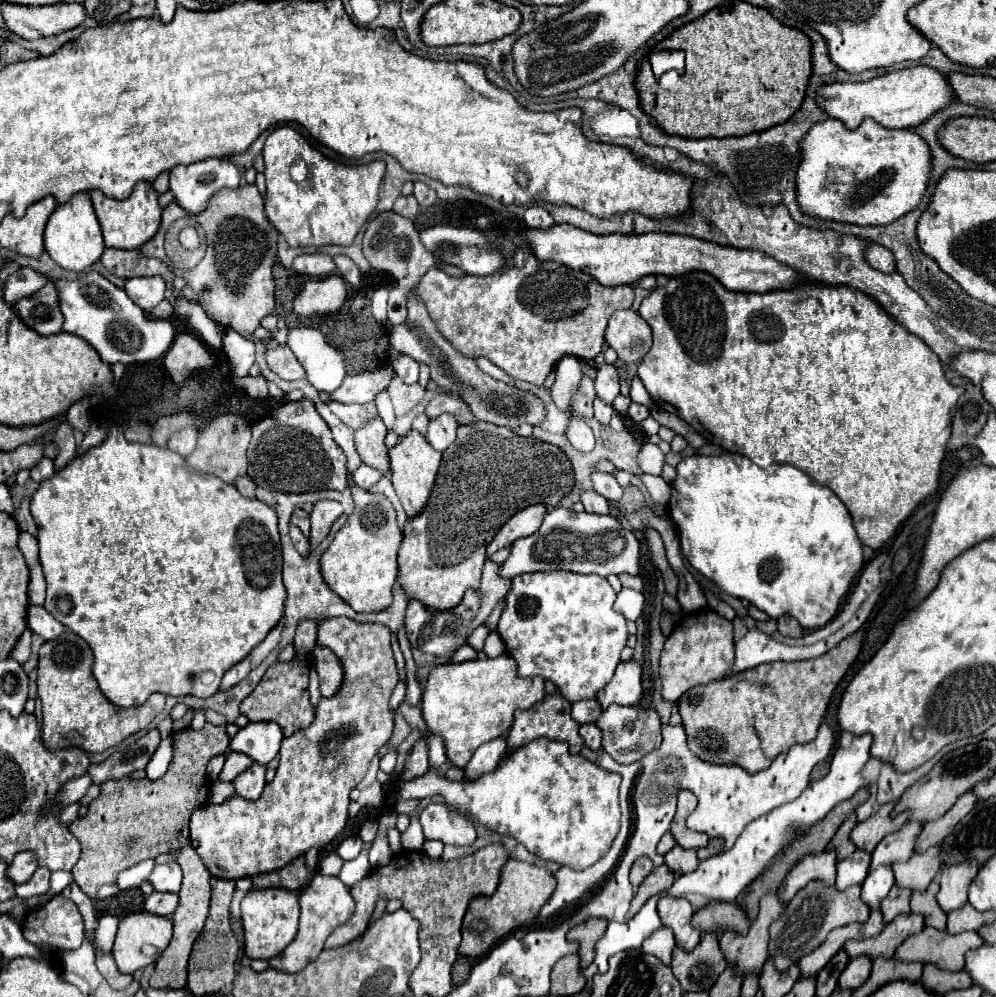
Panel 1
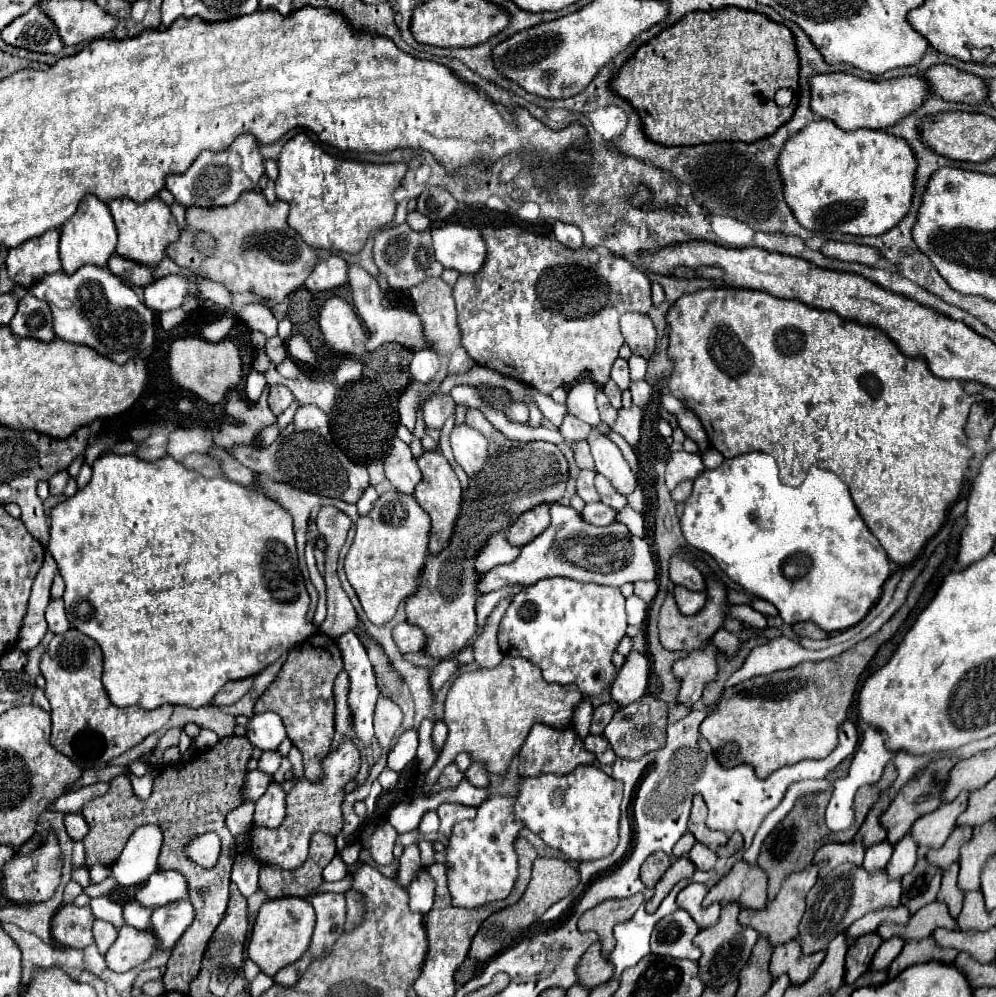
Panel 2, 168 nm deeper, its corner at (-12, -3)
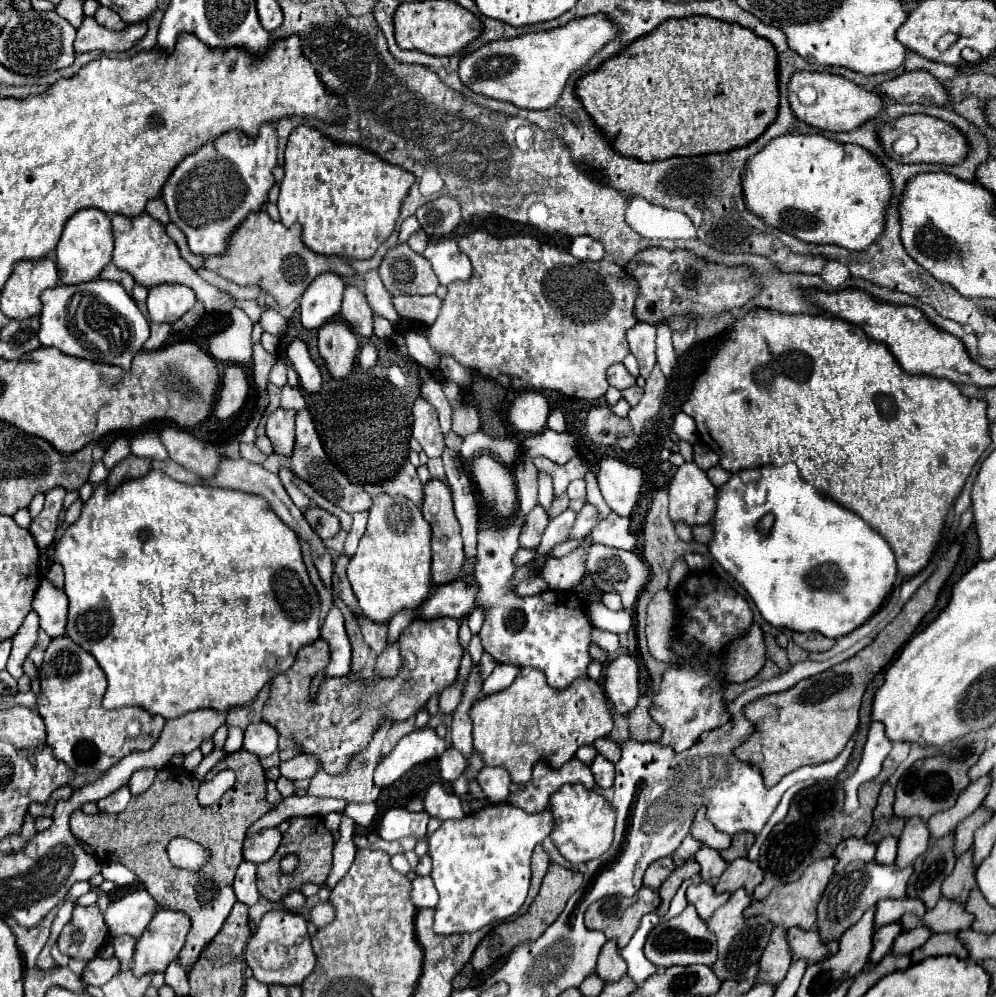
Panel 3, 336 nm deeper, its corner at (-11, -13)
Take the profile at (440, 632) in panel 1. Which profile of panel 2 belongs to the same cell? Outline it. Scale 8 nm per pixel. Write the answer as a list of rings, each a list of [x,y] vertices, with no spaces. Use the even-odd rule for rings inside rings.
[[[406,622],[398,624],[398,626],[392,630],[392,638],[394,638],[394,642],[396,642],[396,646],[398,646],[398,650],[400,650],[402,654],[418,652],[418,650],[422,650],[424,644],[426,644],[426,638],[424,638],[422,630],[416,628],[416,626],[408,626]]]

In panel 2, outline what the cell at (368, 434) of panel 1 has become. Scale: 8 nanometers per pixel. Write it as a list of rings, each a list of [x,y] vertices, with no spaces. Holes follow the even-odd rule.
[[[398,438],[392,440],[392,448],[384,458],[384,474],[402,494],[412,494],[422,480],[422,474],[410,448]]]

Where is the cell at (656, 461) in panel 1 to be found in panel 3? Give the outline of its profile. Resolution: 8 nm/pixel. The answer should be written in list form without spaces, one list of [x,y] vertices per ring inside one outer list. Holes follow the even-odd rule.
[[[685,462],[677,468],[669,484],[669,516],[673,522],[683,520],[689,526],[707,524],[715,512],[715,486],[695,464]]]

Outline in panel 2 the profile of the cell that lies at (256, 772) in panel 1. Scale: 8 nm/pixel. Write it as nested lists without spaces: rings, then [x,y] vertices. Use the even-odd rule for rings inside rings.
[[[274,782],[274,786],[270,786],[266,794],[256,802],[254,826],[278,828],[284,816],[286,816],[286,792],[282,790],[280,784]]]

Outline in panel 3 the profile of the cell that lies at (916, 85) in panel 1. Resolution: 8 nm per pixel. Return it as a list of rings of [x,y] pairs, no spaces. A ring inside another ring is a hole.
[[[795,72],[789,82],[789,100],[793,114],[805,124],[827,130],[827,132],[851,132],[863,126],[867,120],[875,120],[885,108],[883,94],[875,90],[865,90],[845,76],[835,76],[827,72]]]

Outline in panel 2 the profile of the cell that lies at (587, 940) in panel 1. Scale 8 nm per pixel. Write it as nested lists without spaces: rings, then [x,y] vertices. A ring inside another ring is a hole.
[[[636,894],[632,898],[622,898],[622,900],[604,900],[596,904],[594,908],[586,910],[578,922],[580,930],[596,930],[602,942],[602,954],[610,956],[614,950],[614,926],[618,922],[630,920],[638,906],[644,902],[642,894]]]

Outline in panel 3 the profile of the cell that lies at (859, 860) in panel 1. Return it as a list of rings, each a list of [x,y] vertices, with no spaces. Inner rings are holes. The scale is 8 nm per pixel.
[[[883,838],[877,844],[877,854],[875,854],[875,862],[877,864],[895,864],[895,856],[897,856],[897,840],[895,838]]]

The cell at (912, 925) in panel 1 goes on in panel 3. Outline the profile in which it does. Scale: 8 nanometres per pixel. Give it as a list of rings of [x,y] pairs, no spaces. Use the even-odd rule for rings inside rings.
[[[941,898],[933,910],[925,912],[925,916],[921,920],[915,918],[913,914],[907,914],[899,922],[903,926],[903,932],[913,930],[917,926],[927,926],[931,930],[931,934],[943,934],[943,932],[969,930],[973,916],[965,912],[963,904],[959,904],[955,900]]]

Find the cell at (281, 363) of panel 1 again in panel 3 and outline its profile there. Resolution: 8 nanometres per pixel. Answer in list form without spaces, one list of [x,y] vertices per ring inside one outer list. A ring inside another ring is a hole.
[[[277,360],[277,364],[275,364],[273,370],[271,370],[269,380],[271,380],[275,386],[279,386],[279,388],[283,388],[283,386],[287,384],[287,366],[285,366],[283,360]]]

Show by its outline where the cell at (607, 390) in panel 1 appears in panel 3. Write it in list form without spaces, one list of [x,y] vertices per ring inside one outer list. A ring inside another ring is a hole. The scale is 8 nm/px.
[[[613,364],[609,370],[607,370],[607,380],[613,388],[617,390],[625,390],[629,386],[635,384],[635,378],[627,372],[627,368],[623,364]]]

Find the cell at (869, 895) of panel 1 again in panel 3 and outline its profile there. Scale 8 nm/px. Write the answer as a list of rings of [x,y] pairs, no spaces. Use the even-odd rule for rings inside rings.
[[[911,818],[905,828],[903,834],[899,838],[899,852],[897,852],[897,868],[907,868],[911,866],[925,850],[927,850],[927,842],[929,842],[929,830],[927,824],[921,818]]]

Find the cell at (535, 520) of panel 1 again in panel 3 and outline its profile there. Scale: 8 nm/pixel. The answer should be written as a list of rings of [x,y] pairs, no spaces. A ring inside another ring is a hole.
[[[537,504],[529,514],[527,514],[527,520],[525,520],[525,526],[521,530],[521,536],[519,536],[519,546],[521,548],[537,548],[539,542],[541,542],[541,536],[543,536],[543,530],[549,522],[549,516],[547,512]]]

